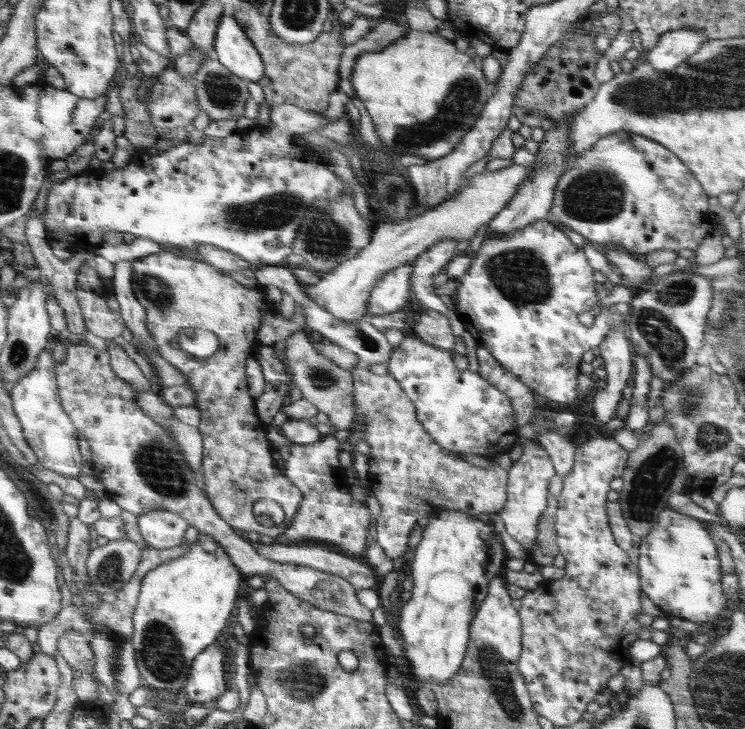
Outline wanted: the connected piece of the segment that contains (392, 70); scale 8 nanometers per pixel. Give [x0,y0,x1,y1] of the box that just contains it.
[350,29,490,161]

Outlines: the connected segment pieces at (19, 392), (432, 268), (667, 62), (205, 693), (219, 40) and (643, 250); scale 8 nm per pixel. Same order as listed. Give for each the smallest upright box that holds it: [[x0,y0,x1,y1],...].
[[11,350,85,478],[411,240,456,316],[646,29,706,71],[185,643,230,702],[213,12,266,82],[548,131,716,255]]

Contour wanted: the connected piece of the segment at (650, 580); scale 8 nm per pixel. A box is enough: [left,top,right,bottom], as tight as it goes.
[638,505,728,623]

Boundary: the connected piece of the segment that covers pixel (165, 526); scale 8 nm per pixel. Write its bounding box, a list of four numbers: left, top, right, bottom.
[137,510,190,549]

